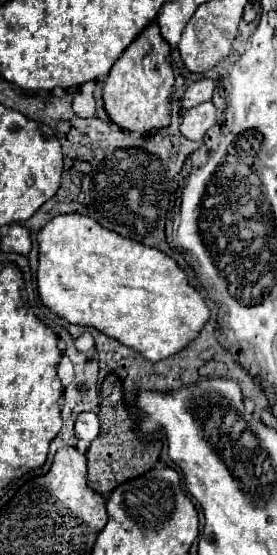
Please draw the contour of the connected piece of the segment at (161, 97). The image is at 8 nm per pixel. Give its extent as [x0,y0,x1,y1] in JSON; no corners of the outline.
[104,22,174,136]

